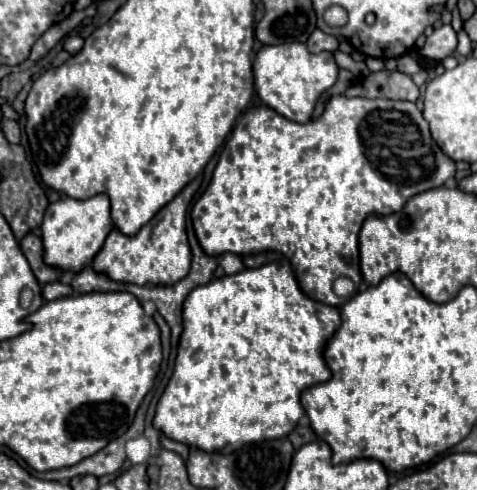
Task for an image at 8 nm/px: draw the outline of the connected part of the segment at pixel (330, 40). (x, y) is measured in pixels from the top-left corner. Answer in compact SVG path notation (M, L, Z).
M316 29L310 37L308 37L308 51L312 53L320 53L320 51L338 51L338 39L334 35L326 35L324 31Z

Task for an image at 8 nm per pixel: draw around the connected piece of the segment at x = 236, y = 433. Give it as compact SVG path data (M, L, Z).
M288 261L244 269L196 287L184 303L182 317L184 331L176 367L154 417L154 427L174 441L208 453L228 454L254 441L288 437L304 415L304 407L300 405L302 391L332 377L324 361L324 349L340 327L340 309L304 297Z

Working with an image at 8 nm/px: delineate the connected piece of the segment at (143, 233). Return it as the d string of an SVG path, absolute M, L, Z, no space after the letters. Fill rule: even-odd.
M202 175L190 181L134 237L128 237L118 229L112 229L102 249L94 257L92 267L96 271L108 271L110 279L122 283L176 283L176 279L184 279L184 275L188 275L188 267L192 261L192 253L186 237L186 211L200 183L202 183Z

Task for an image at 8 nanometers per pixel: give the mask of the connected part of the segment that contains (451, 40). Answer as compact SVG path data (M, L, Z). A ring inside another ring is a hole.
M440 25L426 39L426 45L422 47L422 55L434 61L442 61L444 57L456 51L456 45L458 45L458 39L452 25Z

